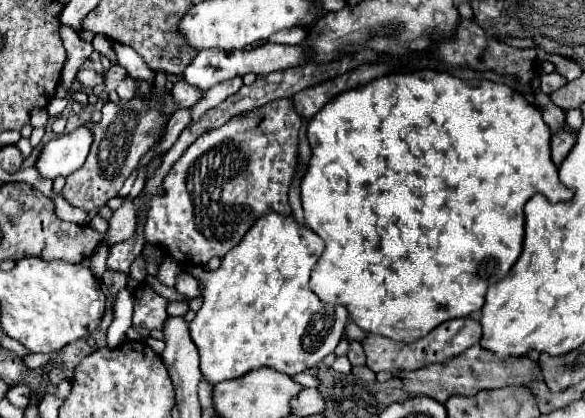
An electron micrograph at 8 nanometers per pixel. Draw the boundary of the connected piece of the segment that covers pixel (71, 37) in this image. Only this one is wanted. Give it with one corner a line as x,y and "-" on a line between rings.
61,26
61,40
67,50
67,62
65,62
65,72
61,76
61,84
65,88
71,88
79,66
89,58
89,54
93,52
93,46
91,42
85,42
79,34
75,34
71,28
67,30
65,26

